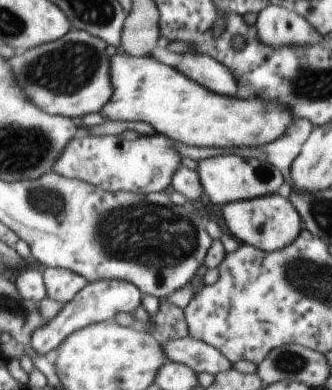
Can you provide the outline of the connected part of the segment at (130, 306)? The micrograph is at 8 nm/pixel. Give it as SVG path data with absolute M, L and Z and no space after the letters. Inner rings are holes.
M103 279L88 283L76 298L63 305L54 319L35 331L30 345L38 353L53 356L53 351L75 331L91 323L113 321L119 313L124 313L128 317L137 307L143 305L143 298L143 293L133 283L124 280Z

